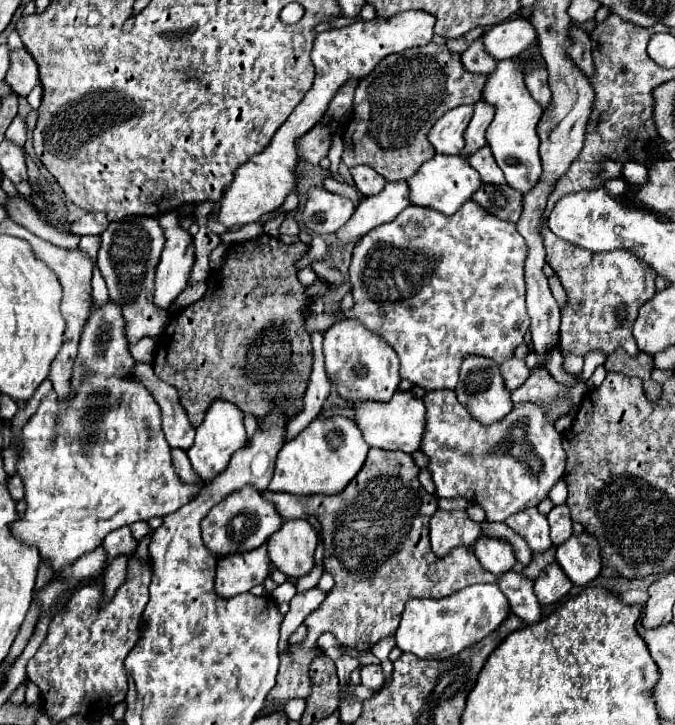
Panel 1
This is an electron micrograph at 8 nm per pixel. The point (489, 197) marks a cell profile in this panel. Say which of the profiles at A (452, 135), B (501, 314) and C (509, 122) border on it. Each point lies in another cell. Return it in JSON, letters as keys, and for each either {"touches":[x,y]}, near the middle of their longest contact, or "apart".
{"A":"apart","B":{"touches":[491,213]},"C":{"touches":[514,189]}}

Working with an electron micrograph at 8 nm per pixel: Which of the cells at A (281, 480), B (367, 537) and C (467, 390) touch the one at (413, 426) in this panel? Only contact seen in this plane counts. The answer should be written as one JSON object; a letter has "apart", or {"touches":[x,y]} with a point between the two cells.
{"A":{"touches":[362,434]},"B":{"touches":[390,449]},"C":"apart"}

